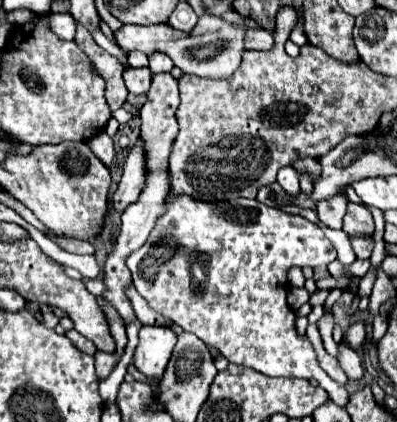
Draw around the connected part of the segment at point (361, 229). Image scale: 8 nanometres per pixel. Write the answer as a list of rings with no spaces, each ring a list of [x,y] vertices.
[[[357,203],[347,205],[347,213],[343,217],[343,231],[347,235],[359,237],[359,235],[371,235],[373,233],[373,217],[371,213]]]

